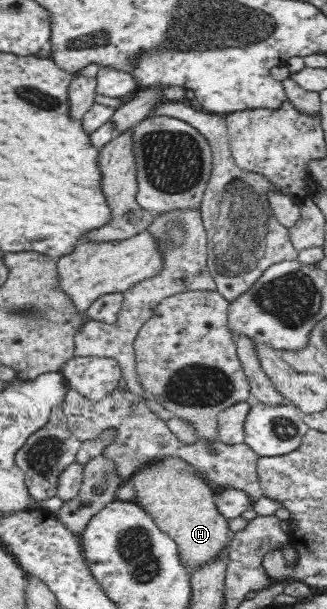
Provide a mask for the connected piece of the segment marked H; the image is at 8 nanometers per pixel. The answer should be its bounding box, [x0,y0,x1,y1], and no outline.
[128,457,229,574]

